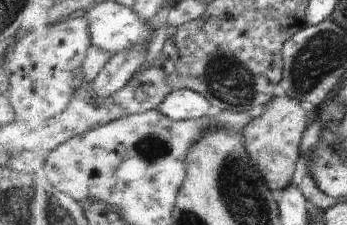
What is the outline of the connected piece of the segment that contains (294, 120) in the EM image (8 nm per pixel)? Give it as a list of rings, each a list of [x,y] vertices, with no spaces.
[[[287,94],[275,97],[262,110],[255,113],[255,118],[242,130],[245,146],[255,163],[260,168],[265,182],[274,192],[278,192],[291,184],[291,176],[295,170],[300,170],[297,164],[303,158],[301,152],[301,138],[310,123],[308,111],[298,100]]]

